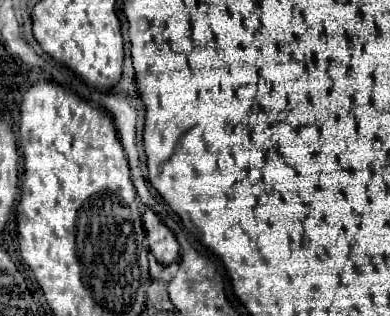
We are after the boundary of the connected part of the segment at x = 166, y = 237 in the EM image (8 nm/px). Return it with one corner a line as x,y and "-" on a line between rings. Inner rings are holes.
145,210
143,226
147,232
149,252
157,258
159,264
173,264
179,260
179,242
175,234
161,222
161,218
153,210

